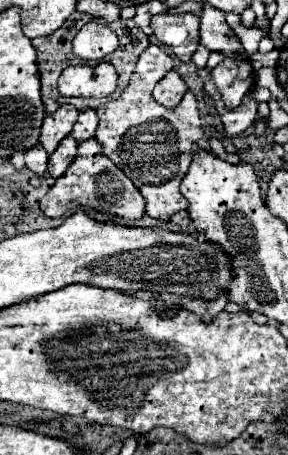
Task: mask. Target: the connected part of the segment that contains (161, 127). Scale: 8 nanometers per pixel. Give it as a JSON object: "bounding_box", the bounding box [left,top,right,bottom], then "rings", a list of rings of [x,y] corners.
{"bounding_box":[96,44,210,220],"rings":[[[150,44],[140,54],[122,96],[96,110],[100,118],[96,138],[100,138],[104,154],[136,184],[146,200],[146,214],[156,220],[168,220],[174,212],[188,208],[186,198],[180,194],[180,182],[192,162],[192,146],[198,144],[210,150],[208,136],[202,132],[198,102],[192,92],[186,92],[176,108],[166,108],[152,98],[154,84],[170,72],[172,66],[170,54],[164,48]]]}

